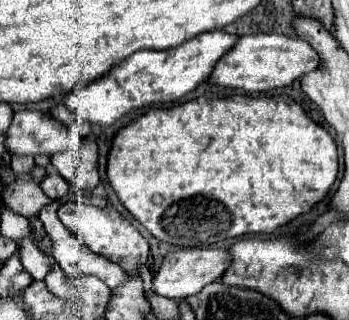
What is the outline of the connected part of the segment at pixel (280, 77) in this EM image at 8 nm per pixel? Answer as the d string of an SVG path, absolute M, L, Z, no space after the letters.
M258 33L240 37L232 49L220 57L208 75L208 85L220 85L230 89L242 89L246 93L264 93L278 87L290 85L294 79L300 79L302 73L310 73L318 65L318 53L298 37L286 37L276 33Z

